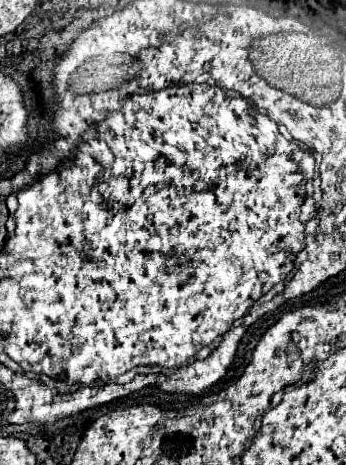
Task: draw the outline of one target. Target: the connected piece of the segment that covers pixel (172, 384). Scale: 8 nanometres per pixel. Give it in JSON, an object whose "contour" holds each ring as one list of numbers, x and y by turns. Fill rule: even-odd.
{"contour":[[221,341,221,345,203,361,187,363,185,367,175,369,173,373,149,373,147,377,133,379,127,387,137,391,147,385,157,385,167,393,185,393,185,395,200,395,211,385,215,385,227,371,233,361,235,349,239,341]]}

